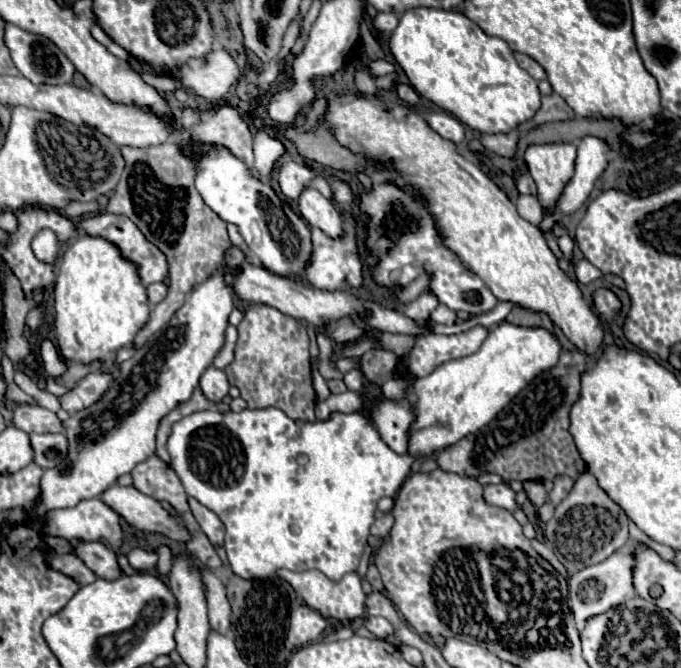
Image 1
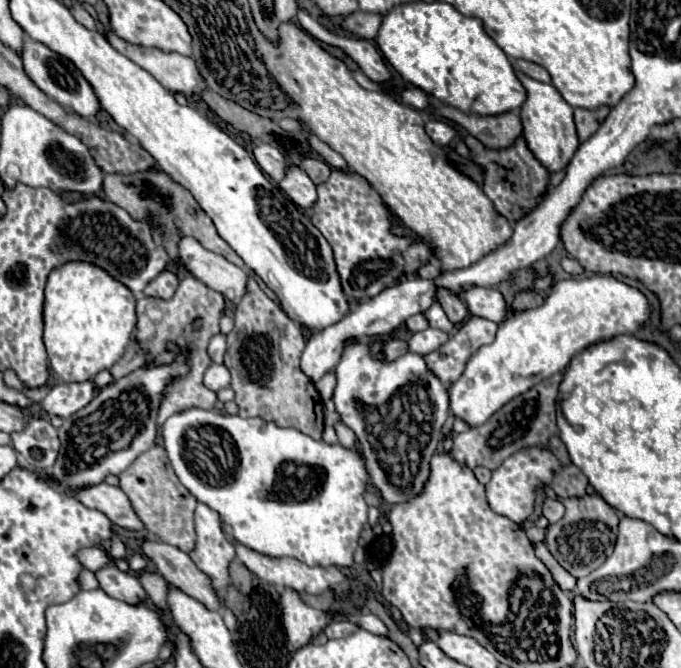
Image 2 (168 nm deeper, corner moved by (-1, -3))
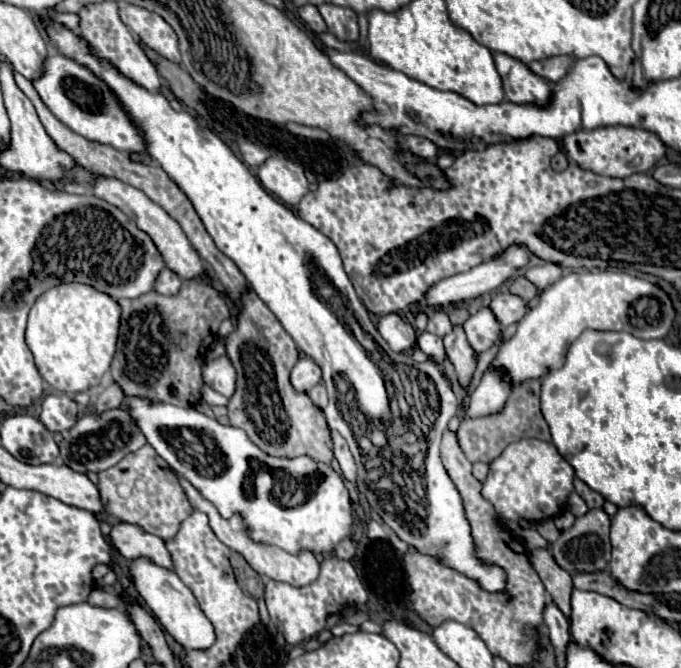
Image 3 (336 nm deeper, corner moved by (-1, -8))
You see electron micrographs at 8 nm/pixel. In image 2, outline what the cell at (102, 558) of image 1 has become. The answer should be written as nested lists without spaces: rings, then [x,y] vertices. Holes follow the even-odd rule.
[[[112,563],[96,573],[96,579],[100,583],[100,589],[104,589],[110,597],[122,599],[124,603],[138,605],[138,603],[148,603],[148,595],[144,587],[140,585],[136,575],[122,573],[118,571]]]

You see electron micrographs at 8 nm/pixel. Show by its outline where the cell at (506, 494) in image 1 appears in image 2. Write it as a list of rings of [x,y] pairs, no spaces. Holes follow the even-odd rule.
[[[524,447],[522,451],[516,451],[510,455],[498,469],[492,471],[492,479],[486,483],[486,497],[490,507],[512,519],[514,523],[524,523],[534,513],[534,499],[536,489],[546,489],[552,485],[554,475],[562,469],[562,463],[552,455],[548,449],[540,447]]]

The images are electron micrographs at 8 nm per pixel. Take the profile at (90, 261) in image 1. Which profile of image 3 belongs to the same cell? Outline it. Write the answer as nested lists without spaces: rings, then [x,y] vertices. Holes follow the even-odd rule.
[[[68,282],[46,290],[32,306],[26,328],[26,344],[44,380],[66,394],[86,392],[100,384],[116,354],[120,314],[120,304],[90,284]]]

